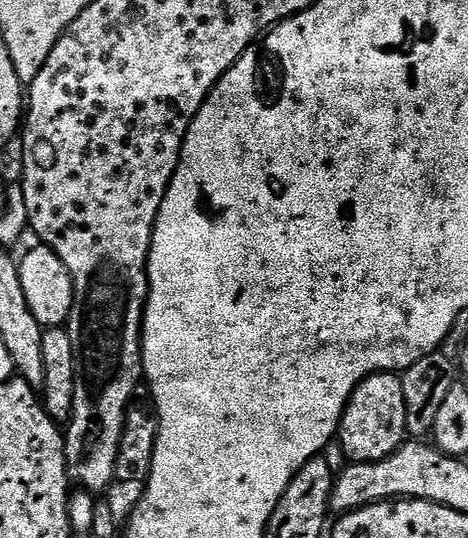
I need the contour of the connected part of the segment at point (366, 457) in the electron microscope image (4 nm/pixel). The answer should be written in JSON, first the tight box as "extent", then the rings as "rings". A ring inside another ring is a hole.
{"extent":[338,373,406,463],"rings":[[[377,373],[364,379],[348,399],[344,415],[340,418],[338,442],[344,451],[345,460],[352,463],[377,463],[390,457],[406,442],[406,397],[402,397],[401,376],[396,373]]]}

